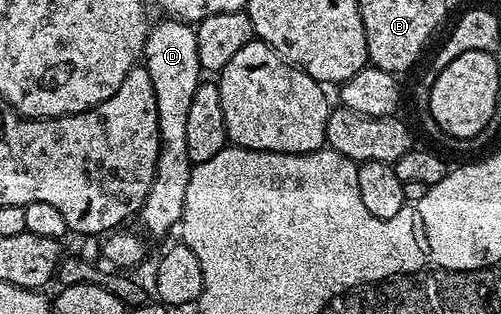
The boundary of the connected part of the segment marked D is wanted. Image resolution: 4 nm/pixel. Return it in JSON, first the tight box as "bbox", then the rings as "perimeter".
{"bbox":[137,19,205,237],"perimeter":[[[178,19],[163,20],[167,21],[160,25],[152,24],[148,28],[142,55],[149,71],[149,79],[153,79],[153,91],[157,99],[159,158],[155,168],[155,181],[149,187],[149,195],[137,217],[138,220],[143,220],[144,227],[155,237],[165,236],[183,219],[185,191],[189,187],[189,175],[193,168],[189,151],[185,147],[185,130],[193,95],[205,73],[197,59],[195,25]]]}

